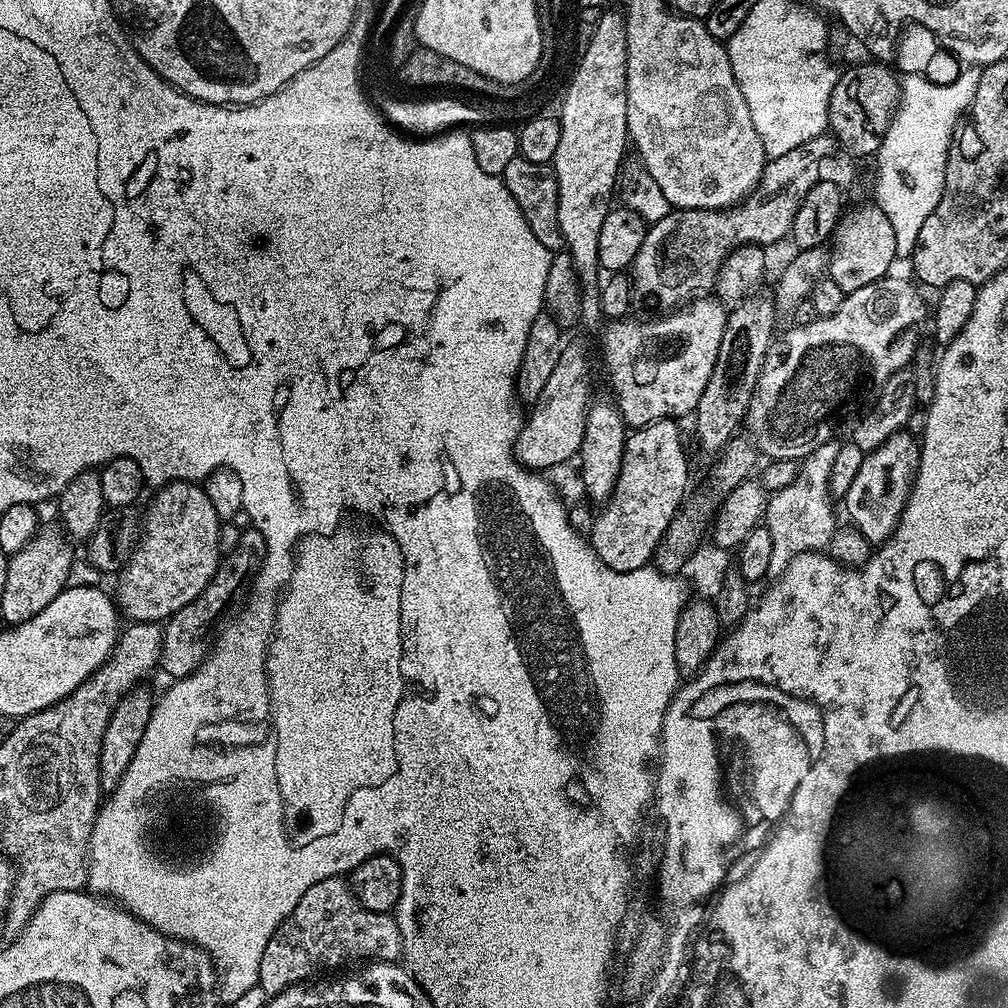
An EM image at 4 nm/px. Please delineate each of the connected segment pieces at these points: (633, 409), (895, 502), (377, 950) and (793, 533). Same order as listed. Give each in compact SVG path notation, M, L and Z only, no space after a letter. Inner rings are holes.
M697 298L691 304L681 307L679 310L673 311L665 320L657 322L653 328L639 328L634 321L629 318L616 318L611 321L612 324L608 329L603 329L604 337L601 338L600 344L604 347L604 368L608 371L608 384L612 387L612 392L616 395L614 404L619 408L622 419L629 429L635 430L645 428L648 424L653 424L655 420L670 420L673 418L681 418L687 414L695 413L698 402L702 398L702 390L706 390L706 382L710 382L710 374L714 374L714 362L718 358L718 346L722 346L722 334L726 330L726 322L728 321L728 312L725 305L721 304L715 298Z
M907 430L890 434L882 446L865 455L858 474L850 490L842 498L842 504L848 511L850 524L861 532L872 546L879 546L889 540L898 525L904 503L912 492L912 483L916 481L916 471L920 465L920 440Z
M340 876L314 882L294 906L294 910L274 930L266 950L262 950L259 986L267 994L311 981L315 972L340 968L351 960L396 962L404 947L395 915L366 910L352 893L351 883Z
M835 439L822 442L822 446L799 461L792 484L782 486L782 490L769 495L762 521L763 527L770 530L770 543L774 546L774 551L770 553L769 577L779 578L798 554L818 552L829 547L838 520L832 513L834 497L828 491L828 483L839 453L840 444Z

